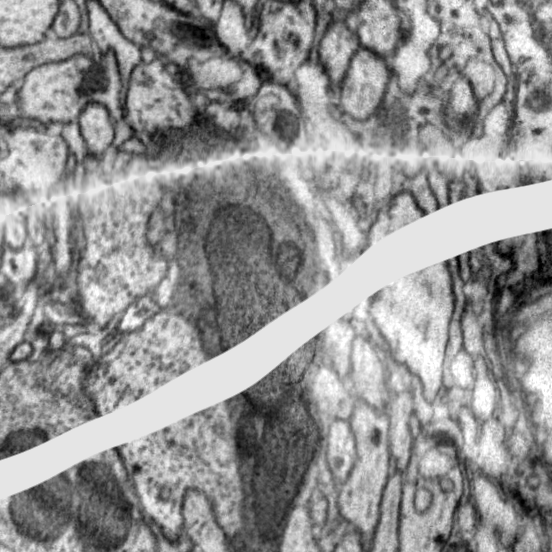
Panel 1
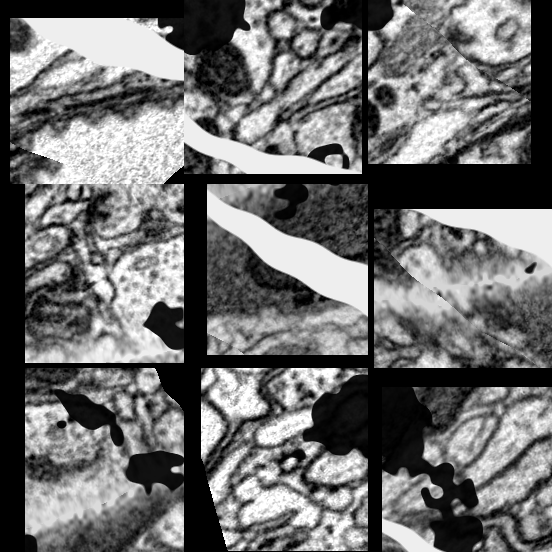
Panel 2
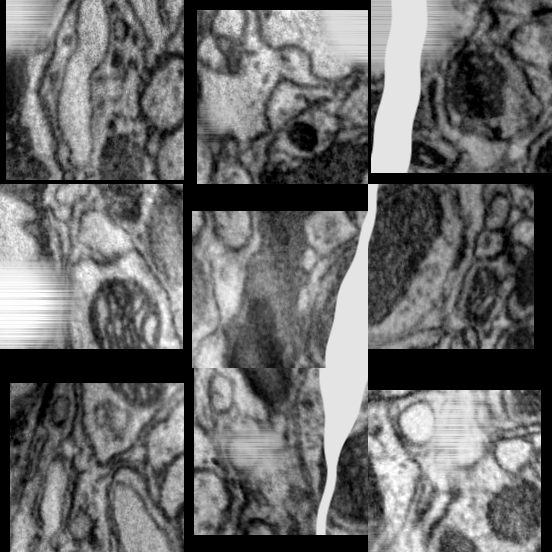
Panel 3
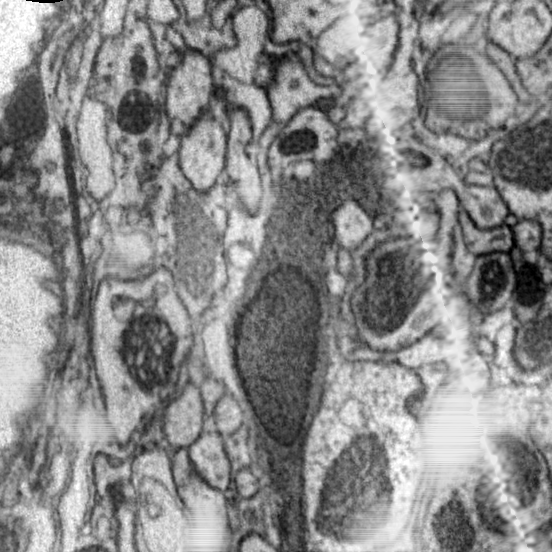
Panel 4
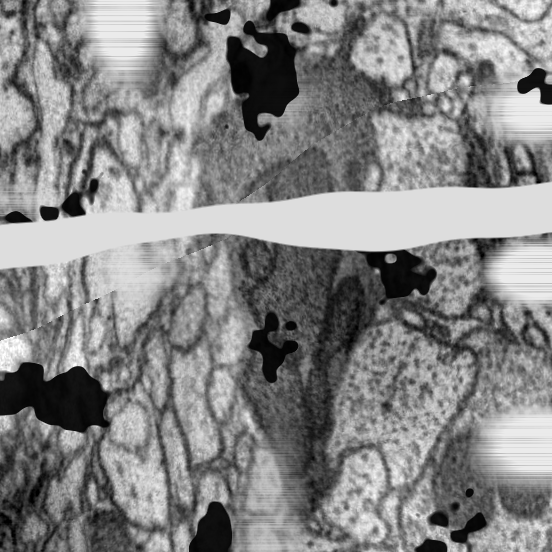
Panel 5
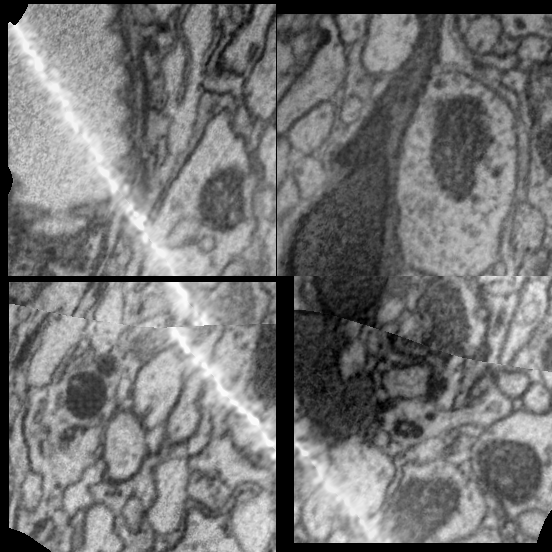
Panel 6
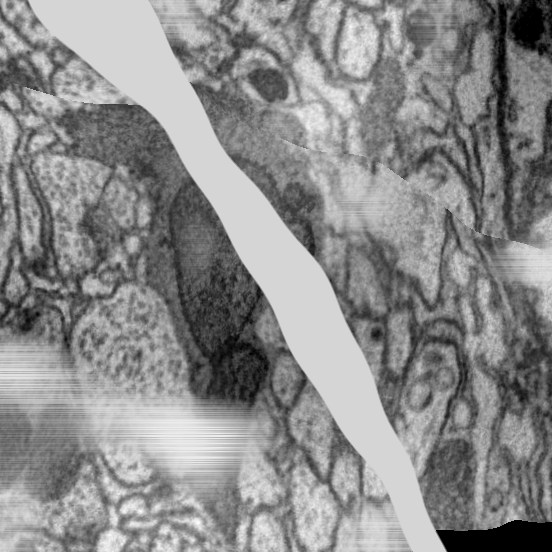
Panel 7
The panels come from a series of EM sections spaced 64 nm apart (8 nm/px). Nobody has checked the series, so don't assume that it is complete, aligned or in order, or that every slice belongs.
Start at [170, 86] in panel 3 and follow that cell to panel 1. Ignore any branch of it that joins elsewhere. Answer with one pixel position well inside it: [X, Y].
[378, 18]

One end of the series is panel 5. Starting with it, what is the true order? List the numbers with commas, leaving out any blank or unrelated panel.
5, 1, 7, 2, 6, 4, 3

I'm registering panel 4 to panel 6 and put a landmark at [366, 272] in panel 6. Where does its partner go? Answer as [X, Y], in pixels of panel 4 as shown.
[311, 335]

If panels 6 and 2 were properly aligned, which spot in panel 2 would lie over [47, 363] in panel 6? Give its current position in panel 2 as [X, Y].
[393, 158]

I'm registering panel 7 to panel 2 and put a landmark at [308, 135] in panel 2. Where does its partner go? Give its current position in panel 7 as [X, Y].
[51, 167]

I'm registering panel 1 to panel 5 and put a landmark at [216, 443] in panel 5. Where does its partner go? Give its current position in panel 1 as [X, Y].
[348, 497]

